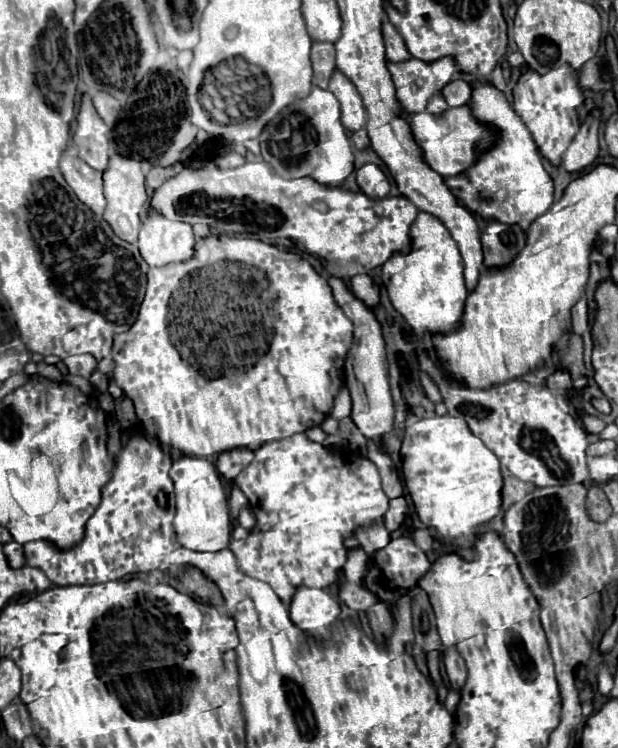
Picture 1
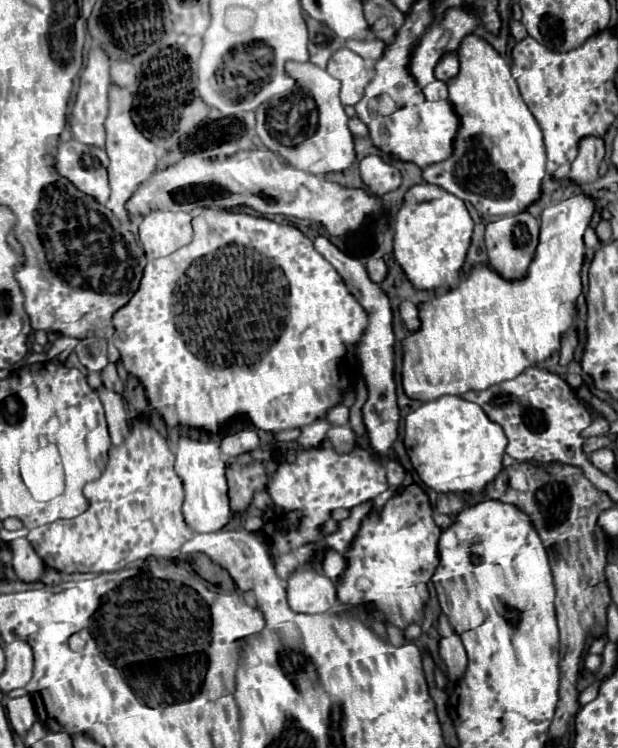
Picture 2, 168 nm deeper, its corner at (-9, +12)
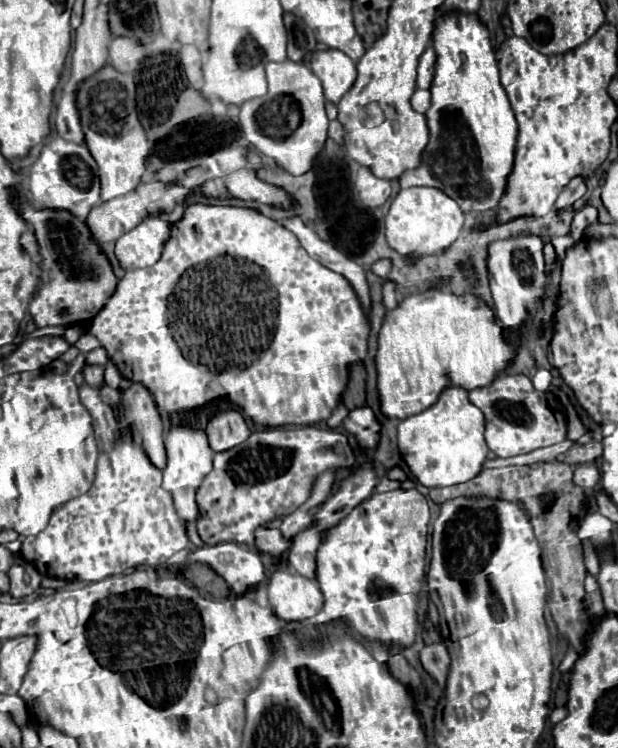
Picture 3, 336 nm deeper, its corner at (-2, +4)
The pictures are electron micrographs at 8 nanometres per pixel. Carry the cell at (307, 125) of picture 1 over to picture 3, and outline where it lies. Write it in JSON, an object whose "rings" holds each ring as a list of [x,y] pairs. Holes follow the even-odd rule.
{"rings":[[[269,62],[265,64],[269,90],[261,98],[241,104],[239,122],[243,136],[261,154],[273,158],[281,168],[299,176],[309,170],[317,152],[327,140],[329,118],[325,114],[325,96],[319,78],[301,62]]]}

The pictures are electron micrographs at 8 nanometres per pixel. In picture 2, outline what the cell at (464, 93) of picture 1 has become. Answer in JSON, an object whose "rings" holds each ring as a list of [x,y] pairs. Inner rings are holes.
{"rings":[[[456,54],[444,56],[444,60],[440,60],[440,64],[436,66],[436,78],[442,82],[450,82],[452,78],[456,78],[458,72],[460,72],[460,60]]]}

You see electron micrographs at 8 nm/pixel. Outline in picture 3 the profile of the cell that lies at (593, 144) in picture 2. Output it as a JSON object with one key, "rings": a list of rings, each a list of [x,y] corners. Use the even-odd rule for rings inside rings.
{"rings":[[[573,178],[573,180],[565,186],[565,190],[559,194],[557,202],[555,202],[557,212],[571,208],[571,206],[585,194],[585,190],[587,190],[587,188],[585,188],[585,180],[583,180],[583,178]]]}

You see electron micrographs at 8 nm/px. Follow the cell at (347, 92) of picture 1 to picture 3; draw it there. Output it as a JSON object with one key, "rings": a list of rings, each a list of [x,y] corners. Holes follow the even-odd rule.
{"rings":[[[319,50],[311,56],[311,70],[323,84],[323,94],[329,102],[337,104],[341,96],[353,86],[357,78],[355,62],[341,50]]]}

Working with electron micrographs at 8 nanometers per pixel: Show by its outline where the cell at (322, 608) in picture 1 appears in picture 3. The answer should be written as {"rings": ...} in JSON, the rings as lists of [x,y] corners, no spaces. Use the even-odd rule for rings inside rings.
{"rings":[[[287,570],[273,572],[267,594],[275,614],[289,622],[315,616],[323,604],[323,596],[315,580]]]}

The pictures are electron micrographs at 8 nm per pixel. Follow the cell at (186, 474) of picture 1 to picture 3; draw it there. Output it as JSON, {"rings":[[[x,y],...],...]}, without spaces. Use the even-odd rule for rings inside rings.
{"rings":[[[173,426],[165,436],[165,448],[167,448],[167,466],[163,470],[163,488],[169,490],[177,516],[181,520],[195,522],[197,516],[201,516],[195,502],[195,492],[201,480],[213,468],[213,450],[209,448],[205,432],[191,426]]]}

